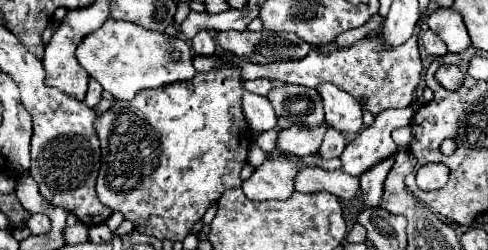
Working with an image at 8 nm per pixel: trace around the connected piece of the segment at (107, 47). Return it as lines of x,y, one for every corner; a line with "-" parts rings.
107,18
105,24
87,34
77,46
77,62
117,100
131,100
139,90
159,88
171,82
189,80
195,74
191,50
179,36
147,30
135,22

